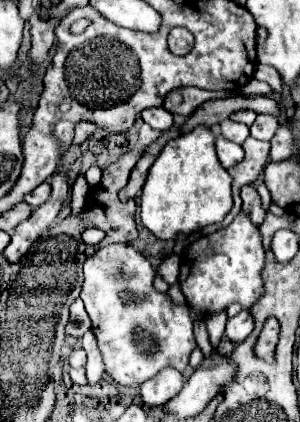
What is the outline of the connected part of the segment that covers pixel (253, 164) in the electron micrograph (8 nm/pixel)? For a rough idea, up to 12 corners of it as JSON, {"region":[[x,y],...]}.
{"region":[[246,138],[244,160],[228,168],[232,176],[232,212],[228,226],[242,210],[240,188],[254,184],[268,164],[270,142]]}

